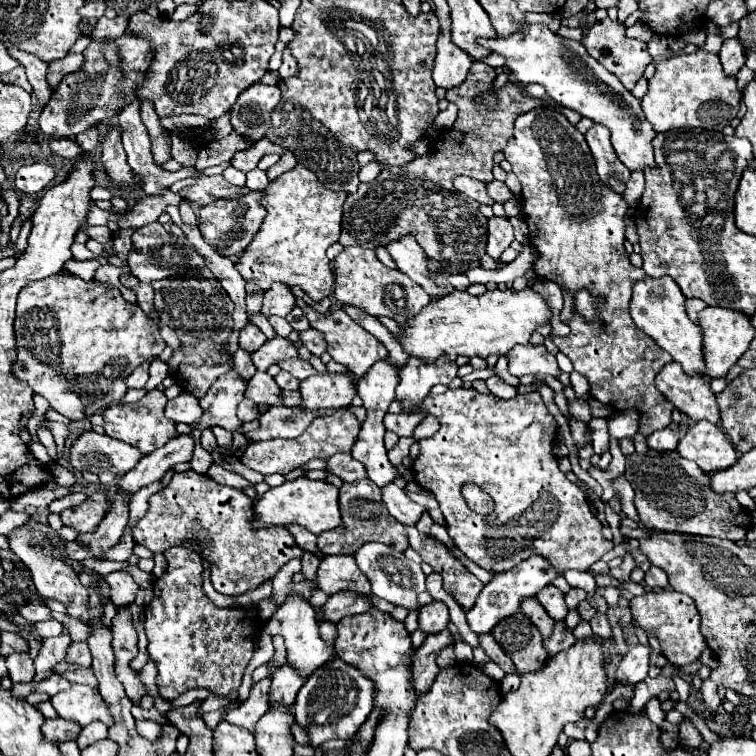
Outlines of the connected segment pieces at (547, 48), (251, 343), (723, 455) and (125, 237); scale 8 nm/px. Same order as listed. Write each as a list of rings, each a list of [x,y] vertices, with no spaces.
[[[524,24],[524,28],[518,28],[508,36],[478,38],[478,44],[506,58],[506,68],[516,84],[538,82],[546,88],[546,96],[558,106],[576,110],[584,118],[606,126],[616,156],[626,168],[642,170],[644,166],[654,166],[652,140],[656,132],[650,122],[646,122],[640,100],[632,96],[614,74],[596,62],[580,42],[562,38],[544,24]]]
[[[246,322],[246,326],[240,330],[240,340],[238,342],[240,342],[242,348],[254,352],[254,350],[258,350],[266,342],[266,336],[264,336],[264,332],[256,324]]]
[[[710,422],[692,426],[678,444],[682,458],[694,460],[706,472],[720,472],[738,462],[738,454],[730,438]]]
[[[123,229],[114,237],[113,243],[117,253],[127,255],[132,248],[131,235],[136,229]]]

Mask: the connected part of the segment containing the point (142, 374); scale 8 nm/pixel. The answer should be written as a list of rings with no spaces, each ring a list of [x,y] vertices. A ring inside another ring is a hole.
[[[144,362],[144,364],[140,364],[128,378],[126,378],[126,386],[128,388],[144,388],[144,384],[148,382],[148,366],[150,366],[150,362]]]

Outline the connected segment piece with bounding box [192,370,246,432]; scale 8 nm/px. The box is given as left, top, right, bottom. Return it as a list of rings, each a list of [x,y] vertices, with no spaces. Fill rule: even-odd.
[[[234,370],[222,374],[214,386],[210,386],[206,398],[200,400],[200,406],[204,410],[198,424],[192,428],[206,428],[206,426],[222,426],[230,432],[238,432],[242,428],[242,422],[236,416],[236,408],[244,398],[246,380]]]

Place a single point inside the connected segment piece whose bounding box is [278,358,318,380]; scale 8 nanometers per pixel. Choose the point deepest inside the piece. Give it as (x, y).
(299, 368)

